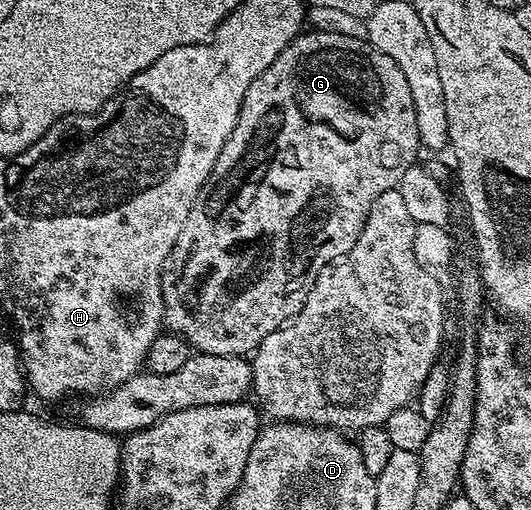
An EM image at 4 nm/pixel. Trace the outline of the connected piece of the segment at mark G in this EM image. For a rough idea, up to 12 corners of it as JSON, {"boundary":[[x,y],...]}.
{"boundary":[[302,31],[251,82],[159,277],[244,356],[422,147],[403,70]]}

